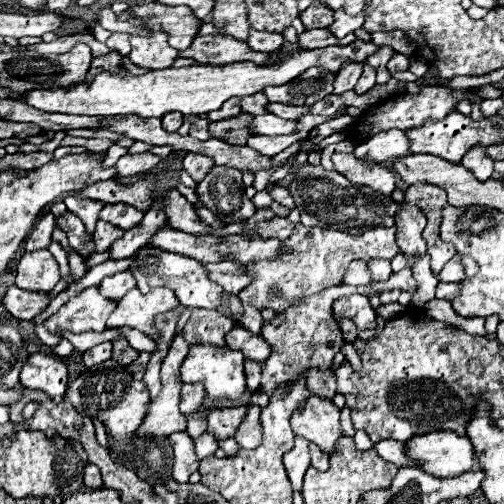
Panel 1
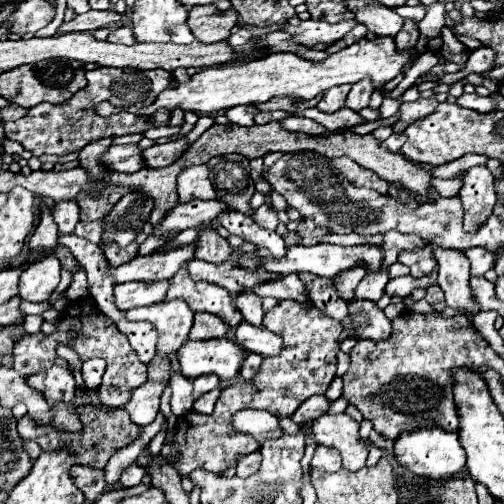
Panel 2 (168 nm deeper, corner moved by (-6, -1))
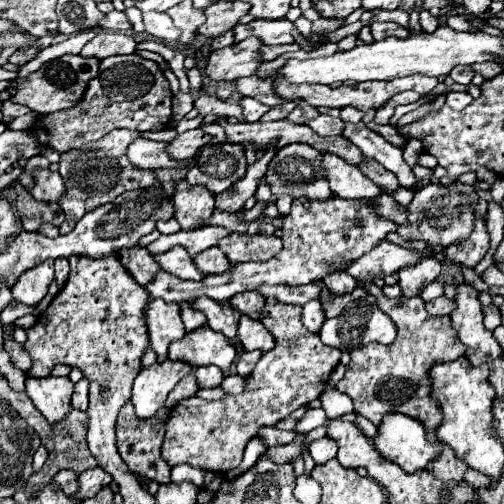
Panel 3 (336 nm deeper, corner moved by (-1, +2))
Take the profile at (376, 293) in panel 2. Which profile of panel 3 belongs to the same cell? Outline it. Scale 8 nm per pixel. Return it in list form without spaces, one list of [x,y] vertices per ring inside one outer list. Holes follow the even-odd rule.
[[[355,288],[353,292],[349,292],[349,294],[345,294],[345,296],[331,296],[327,302],[323,302],[325,316],[327,316],[327,318],[335,318],[335,316],[345,308],[345,304],[349,304],[351,300],[361,298],[361,296],[365,296],[365,294],[367,294],[367,290]]]

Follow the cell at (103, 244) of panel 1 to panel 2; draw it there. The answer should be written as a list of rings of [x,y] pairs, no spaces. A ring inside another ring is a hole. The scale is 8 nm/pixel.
[[[110,241],[110,243],[106,243],[102,249],[104,249],[106,259],[108,259],[114,267],[118,267],[118,265],[122,265],[122,263],[126,263],[126,261],[130,261],[130,259],[136,257],[138,243],[130,243],[128,247],[118,247],[116,243]]]

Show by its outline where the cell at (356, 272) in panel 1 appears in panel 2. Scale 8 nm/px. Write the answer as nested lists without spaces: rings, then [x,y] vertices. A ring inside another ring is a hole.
[[[348,269],[348,271],[342,271],[340,275],[334,277],[334,287],[338,289],[338,295],[346,301],[354,299],[354,291],[356,291],[356,285],[360,283],[360,279],[366,275],[364,269]]]

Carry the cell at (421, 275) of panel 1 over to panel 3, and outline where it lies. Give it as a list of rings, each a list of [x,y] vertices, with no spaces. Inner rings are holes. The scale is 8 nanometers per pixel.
[[[437,298],[427,302],[427,312],[433,316],[449,316],[455,310],[455,302],[451,302],[449,298]]]

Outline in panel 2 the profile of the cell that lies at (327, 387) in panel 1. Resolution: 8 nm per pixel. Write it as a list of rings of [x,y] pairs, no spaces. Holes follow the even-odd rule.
[[[314,395],[312,399],[306,399],[298,409],[296,413],[292,415],[292,421],[296,425],[302,425],[302,423],[312,423],[314,419],[318,419],[322,413],[326,413],[330,409],[332,401],[326,397],[326,395]]]

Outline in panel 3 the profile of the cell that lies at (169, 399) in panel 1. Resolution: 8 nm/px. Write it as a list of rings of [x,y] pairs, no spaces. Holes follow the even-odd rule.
[[[91,468],[83,474],[79,474],[79,492],[75,492],[73,496],[77,500],[87,500],[91,496],[95,496],[95,492],[99,492],[99,488],[111,484],[111,476],[103,470],[103,468]]]

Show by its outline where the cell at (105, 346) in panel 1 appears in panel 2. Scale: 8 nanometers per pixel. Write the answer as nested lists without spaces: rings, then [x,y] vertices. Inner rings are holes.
[[[88,359],[82,363],[82,377],[84,377],[84,387],[88,391],[96,389],[102,383],[102,375],[104,375],[104,359]]]

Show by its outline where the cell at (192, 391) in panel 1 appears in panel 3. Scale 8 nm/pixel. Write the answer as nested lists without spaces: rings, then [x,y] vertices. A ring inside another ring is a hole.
[[[201,366],[195,368],[195,376],[197,376],[197,384],[199,388],[217,388],[223,382],[223,372],[215,366]]]

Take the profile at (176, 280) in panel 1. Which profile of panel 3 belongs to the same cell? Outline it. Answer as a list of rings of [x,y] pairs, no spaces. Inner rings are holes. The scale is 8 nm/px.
[[[207,296],[193,300],[193,308],[199,308],[201,312],[205,312],[207,324],[211,330],[217,330],[217,332],[225,334],[229,340],[237,342],[237,324],[241,318],[239,312],[235,312],[231,306],[219,304]]]

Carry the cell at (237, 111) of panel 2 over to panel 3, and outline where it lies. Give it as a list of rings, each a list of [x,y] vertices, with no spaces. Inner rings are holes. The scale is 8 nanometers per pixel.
[[[243,98],[241,100],[241,106],[243,106],[243,116],[247,122],[257,122],[269,108],[259,104],[257,100],[251,100],[251,98]]]

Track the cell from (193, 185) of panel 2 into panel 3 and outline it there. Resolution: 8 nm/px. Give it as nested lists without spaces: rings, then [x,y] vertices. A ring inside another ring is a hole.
[[[191,186],[185,192],[175,192],[173,196],[175,220],[183,230],[195,230],[207,224],[213,214],[215,202],[213,194],[205,186]]]

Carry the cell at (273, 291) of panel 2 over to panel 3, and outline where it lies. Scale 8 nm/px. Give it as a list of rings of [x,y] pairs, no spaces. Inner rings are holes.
[[[311,300],[309,304],[303,306],[303,324],[307,326],[309,332],[319,334],[323,322],[325,322],[325,314],[323,314],[323,308],[321,308],[319,300]]]

